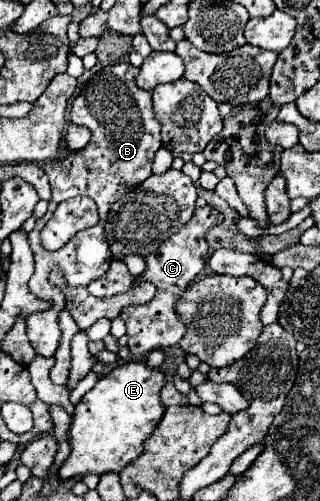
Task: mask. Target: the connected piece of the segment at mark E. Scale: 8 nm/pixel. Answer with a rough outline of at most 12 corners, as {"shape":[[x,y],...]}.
{"shape":[[119,365],[83,395],[59,479],[119,473],[163,417],[165,375]]}

